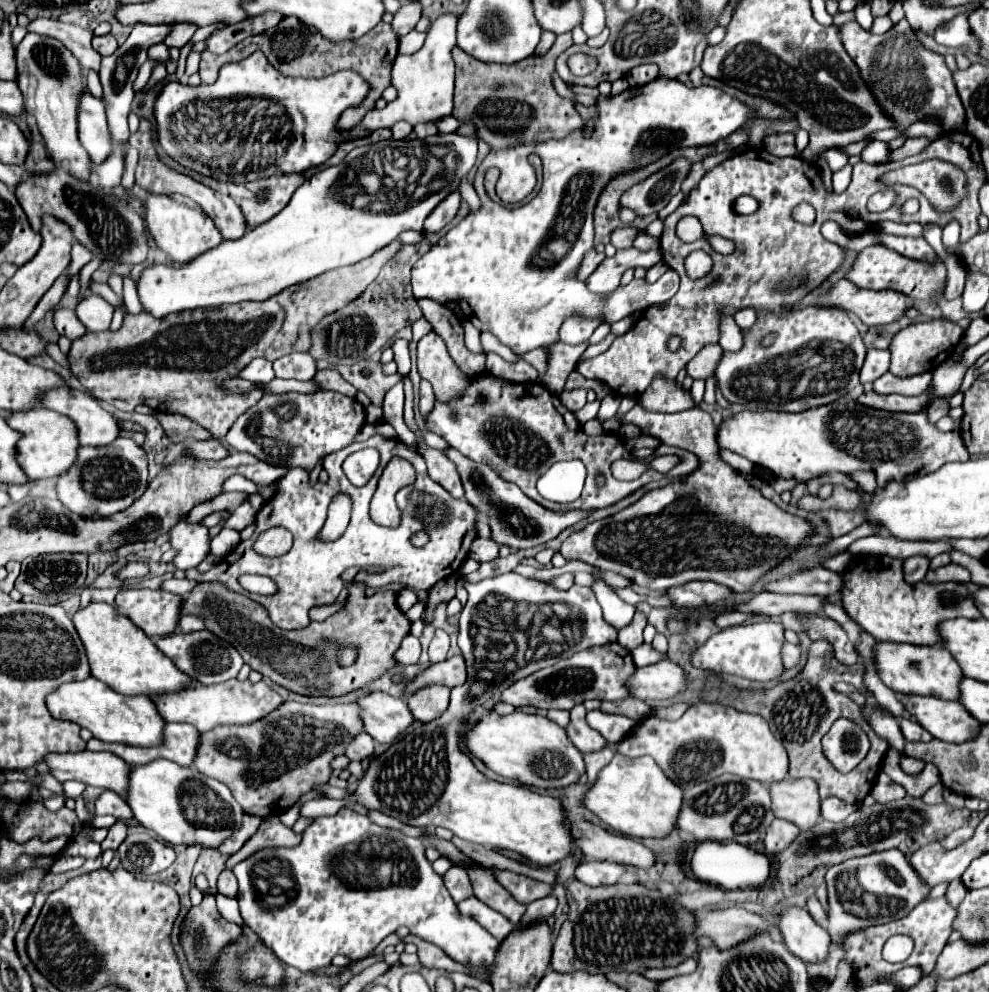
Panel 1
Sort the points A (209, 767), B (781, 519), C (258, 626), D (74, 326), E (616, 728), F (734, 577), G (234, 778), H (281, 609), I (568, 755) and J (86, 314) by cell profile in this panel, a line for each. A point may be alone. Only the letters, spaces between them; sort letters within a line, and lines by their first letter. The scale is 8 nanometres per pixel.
A G
B F
C
D
E
H
I
J

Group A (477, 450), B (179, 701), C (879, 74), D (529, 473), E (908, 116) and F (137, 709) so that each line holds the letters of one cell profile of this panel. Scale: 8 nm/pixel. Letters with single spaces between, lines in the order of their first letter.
A D
B
C E
F

